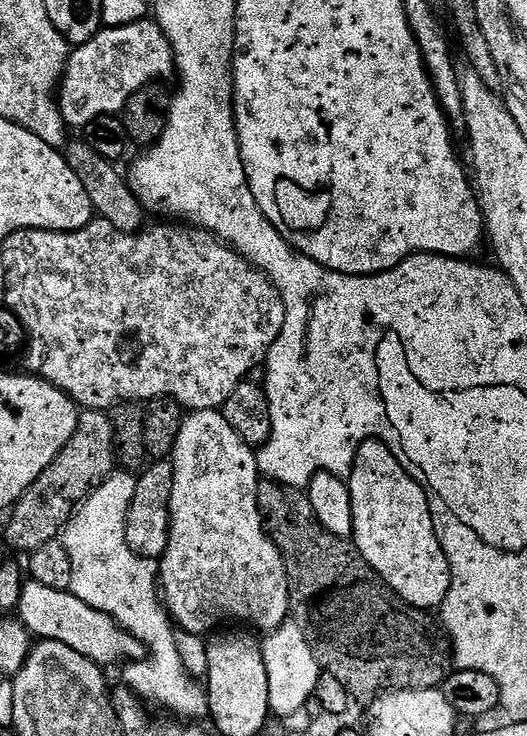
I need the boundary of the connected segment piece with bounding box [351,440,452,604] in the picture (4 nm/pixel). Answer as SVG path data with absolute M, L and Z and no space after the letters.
M379 440L363 441L355 449L360 455L356 465L356 476L353 477L351 497L353 499L353 530L358 537L358 550L363 549L365 556L387 580L400 589L407 601L416 604L436 604L436 600L444 600L452 576L444 576L444 560L440 560L440 543L433 528L428 528L428 512L424 512L424 496L420 496L420 488L416 488L413 480L404 470L402 463L393 458L386 445Z

